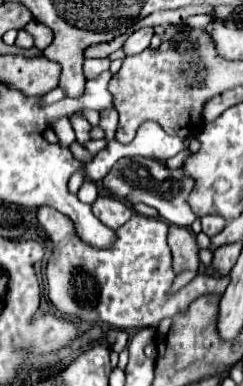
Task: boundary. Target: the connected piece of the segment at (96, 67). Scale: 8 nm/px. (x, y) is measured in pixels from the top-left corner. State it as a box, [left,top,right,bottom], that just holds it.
[84,59,110,79]

